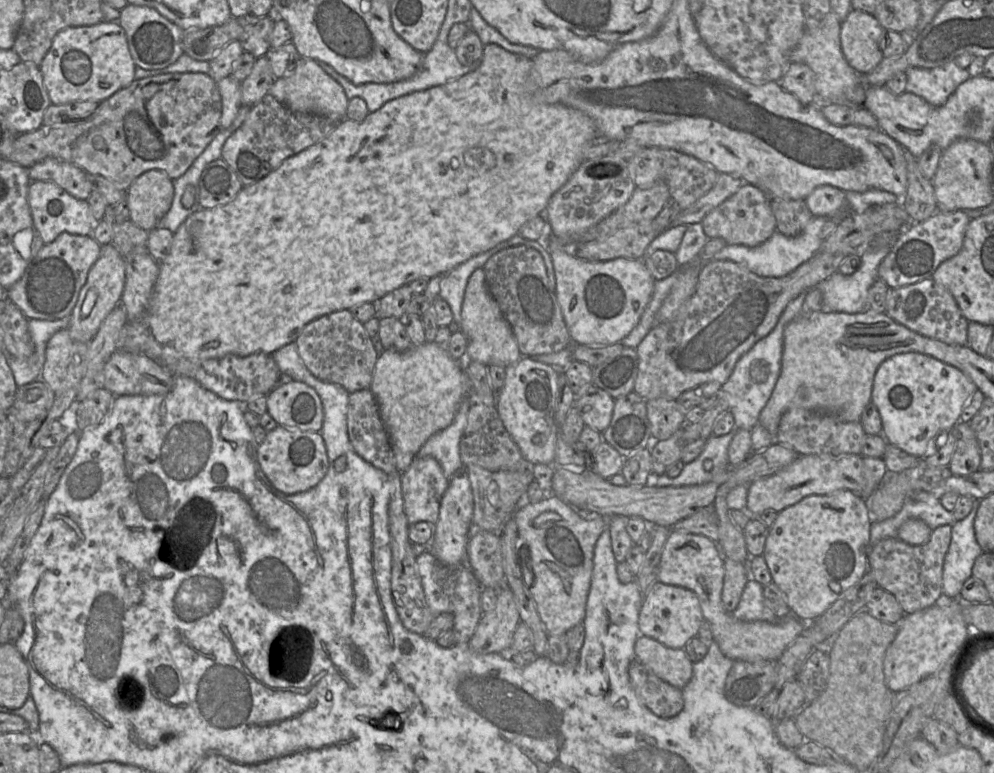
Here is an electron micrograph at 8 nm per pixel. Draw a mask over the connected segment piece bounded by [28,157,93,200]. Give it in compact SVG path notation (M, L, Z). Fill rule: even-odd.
M46 158L28 168L31 181L51 181L77 199L86 200L93 191L87 172L57 158Z

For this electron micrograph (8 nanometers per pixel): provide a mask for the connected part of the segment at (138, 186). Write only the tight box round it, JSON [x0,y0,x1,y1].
[126,169,174,231]

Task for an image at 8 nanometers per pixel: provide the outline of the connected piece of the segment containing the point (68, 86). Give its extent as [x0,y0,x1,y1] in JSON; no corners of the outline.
[39,21,137,105]

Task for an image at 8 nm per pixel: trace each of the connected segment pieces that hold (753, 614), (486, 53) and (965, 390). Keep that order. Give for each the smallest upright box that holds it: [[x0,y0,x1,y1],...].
[[732,579,780,623],[118,44,598,368],[872,352,976,457]]

